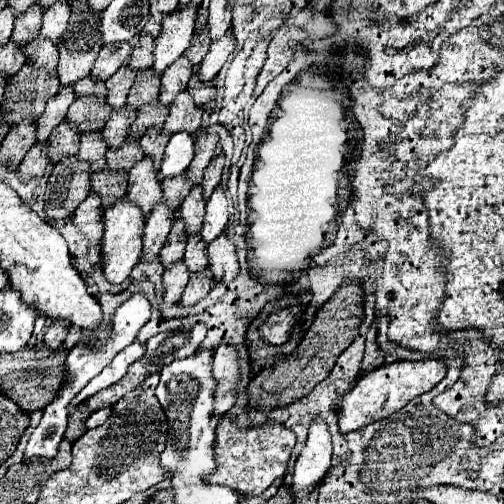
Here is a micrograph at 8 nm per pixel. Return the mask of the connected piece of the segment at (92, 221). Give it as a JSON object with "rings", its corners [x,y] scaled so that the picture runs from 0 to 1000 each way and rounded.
{"rings":[[[179,383],[159,411],[147,419],[143,431],[147,446],[159,454],[159,462],[175,474],[179,486],[190,486],[198,478],[198,462],[202,462],[202,423],[198,423],[198,395]]]}

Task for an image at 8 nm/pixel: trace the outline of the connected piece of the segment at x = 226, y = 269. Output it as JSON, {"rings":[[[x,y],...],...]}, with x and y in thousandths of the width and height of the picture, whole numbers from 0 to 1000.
{"rings":[[[440,462],[421,486],[413,486],[413,538],[425,550],[425,562],[460,562],[472,546],[472,514],[464,486]]]}

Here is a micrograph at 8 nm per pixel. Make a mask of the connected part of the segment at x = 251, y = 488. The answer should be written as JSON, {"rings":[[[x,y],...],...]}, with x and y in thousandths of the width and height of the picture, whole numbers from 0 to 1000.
{"rings":[[[444,835],[429,851],[425,907],[433,931],[429,942],[417,946],[417,954],[437,962],[456,962],[464,974],[484,982],[516,982],[552,946],[567,938],[583,879],[587,879],[587,863],[548,835],[528,835],[524,843],[508,843],[492,851],[472,851],[452,835]]]}

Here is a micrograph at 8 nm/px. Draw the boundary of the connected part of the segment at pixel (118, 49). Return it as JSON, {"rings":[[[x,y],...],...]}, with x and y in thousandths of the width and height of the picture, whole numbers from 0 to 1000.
{"rings":[[[226,85],[198,97],[187,133],[179,141],[179,153],[194,161],[210,161],[218,149],[226,149],[258,113],[258,89],[254,85]]]}

